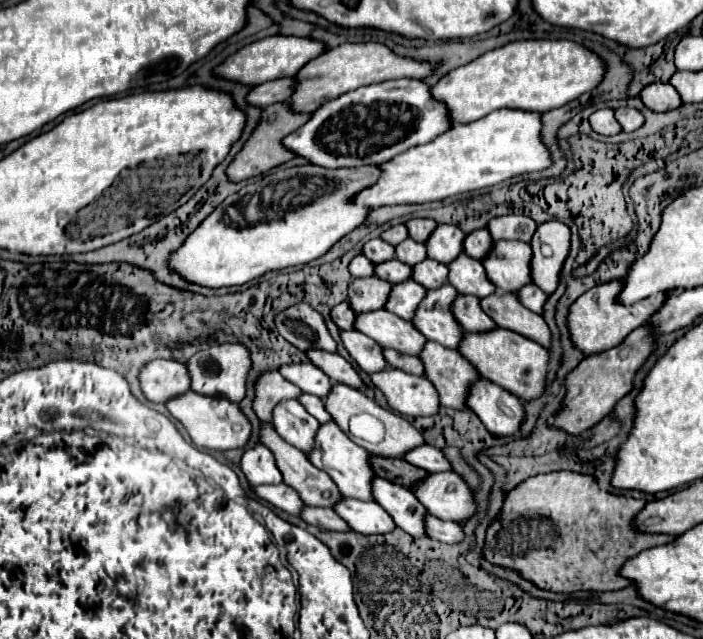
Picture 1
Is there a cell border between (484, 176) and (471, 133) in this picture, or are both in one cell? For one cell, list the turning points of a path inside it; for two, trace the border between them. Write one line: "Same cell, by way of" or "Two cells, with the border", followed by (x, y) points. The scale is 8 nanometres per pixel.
Same cell, by way of (480, 180)

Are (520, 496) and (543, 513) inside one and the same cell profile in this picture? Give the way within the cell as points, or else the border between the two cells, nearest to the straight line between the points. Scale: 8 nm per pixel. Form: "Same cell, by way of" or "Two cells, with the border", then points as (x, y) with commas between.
Same cell, by way of (531, 504)

